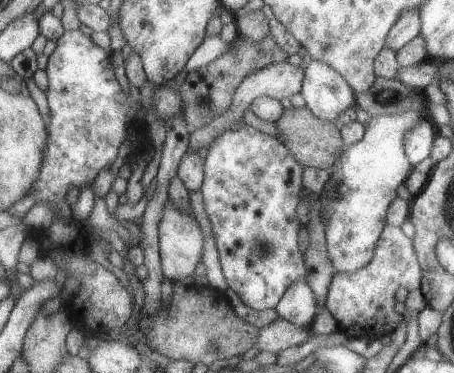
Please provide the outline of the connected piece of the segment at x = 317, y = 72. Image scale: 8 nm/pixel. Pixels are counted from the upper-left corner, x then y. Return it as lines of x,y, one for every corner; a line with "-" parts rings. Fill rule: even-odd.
312,60
304,69
300,93
305,107
329,123
336,124
339,114
355,105
354,92
343,77
317,60

